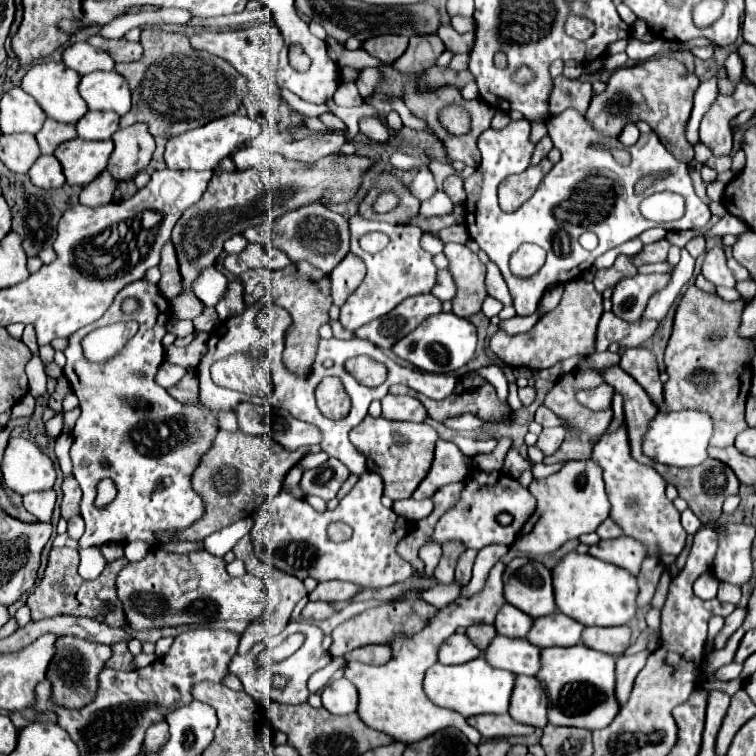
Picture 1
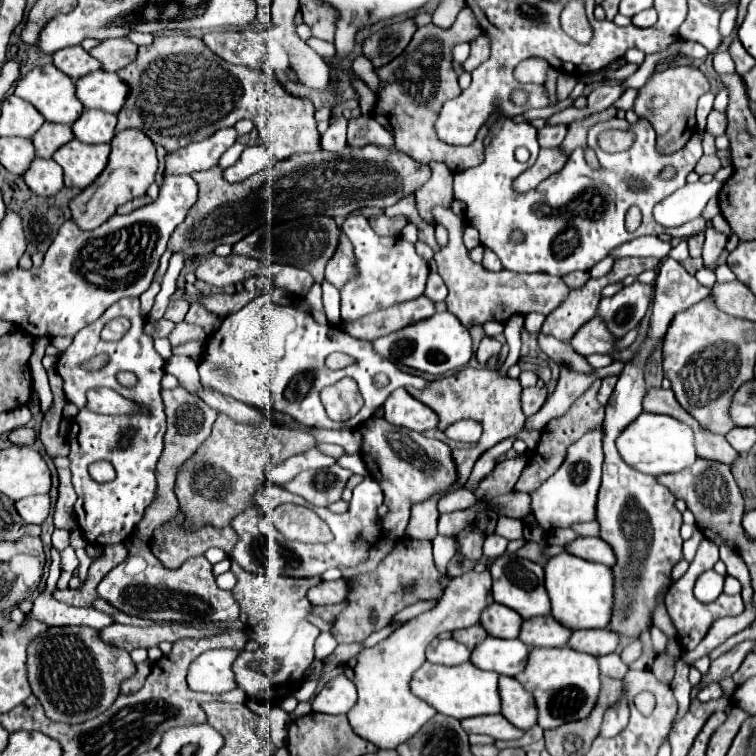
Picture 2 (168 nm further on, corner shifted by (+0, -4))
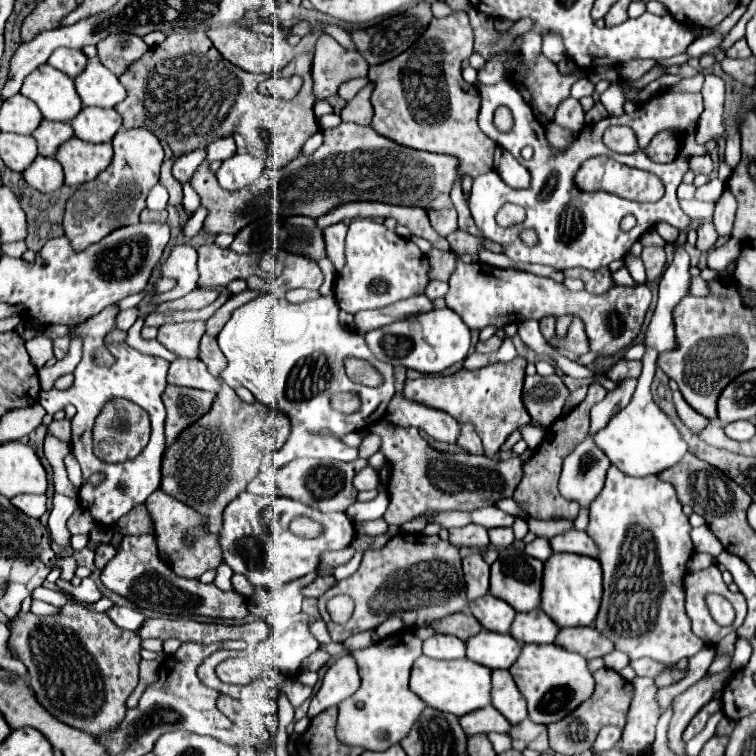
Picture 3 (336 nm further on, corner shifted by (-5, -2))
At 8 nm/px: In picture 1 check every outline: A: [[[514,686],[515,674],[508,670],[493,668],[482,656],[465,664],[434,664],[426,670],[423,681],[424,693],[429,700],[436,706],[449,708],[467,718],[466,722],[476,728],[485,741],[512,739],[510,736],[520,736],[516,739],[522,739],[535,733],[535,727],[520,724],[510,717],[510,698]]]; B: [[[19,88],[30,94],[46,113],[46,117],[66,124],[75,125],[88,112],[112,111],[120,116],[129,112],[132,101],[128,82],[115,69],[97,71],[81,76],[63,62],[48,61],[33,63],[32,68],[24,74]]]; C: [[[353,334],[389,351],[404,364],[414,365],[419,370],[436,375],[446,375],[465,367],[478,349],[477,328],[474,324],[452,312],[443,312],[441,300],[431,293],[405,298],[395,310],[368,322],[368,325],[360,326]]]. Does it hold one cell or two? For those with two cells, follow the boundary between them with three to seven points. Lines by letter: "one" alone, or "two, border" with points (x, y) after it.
A: two, border (508, 713), (479, 713), (471, 715), (467, 719)
B: two, border (81, 77), (77, 84), (77, 91), (88, 108)
C: two, border (442, 311), (426, 317), (410, 332), (400, 337), (391, 346), (389, 351)

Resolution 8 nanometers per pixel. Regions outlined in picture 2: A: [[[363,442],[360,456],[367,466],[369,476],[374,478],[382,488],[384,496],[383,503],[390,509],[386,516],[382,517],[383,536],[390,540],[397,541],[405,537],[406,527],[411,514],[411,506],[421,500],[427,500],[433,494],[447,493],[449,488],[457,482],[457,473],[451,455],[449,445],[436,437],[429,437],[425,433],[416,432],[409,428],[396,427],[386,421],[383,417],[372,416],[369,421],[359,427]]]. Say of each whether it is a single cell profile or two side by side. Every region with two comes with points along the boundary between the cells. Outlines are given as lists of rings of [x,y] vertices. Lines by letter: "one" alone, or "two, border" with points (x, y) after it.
A: one

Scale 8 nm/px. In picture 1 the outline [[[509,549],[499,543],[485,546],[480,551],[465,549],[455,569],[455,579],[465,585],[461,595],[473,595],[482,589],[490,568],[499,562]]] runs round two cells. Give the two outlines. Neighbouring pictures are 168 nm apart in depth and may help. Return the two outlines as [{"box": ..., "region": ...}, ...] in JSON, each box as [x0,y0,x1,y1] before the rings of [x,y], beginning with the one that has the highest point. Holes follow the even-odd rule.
[{"box":[461,543,509,595],"region":[[[497,543],[477,551],[470,583],[461,590],[461,595],[473,595],[482,589],[490,568],[499,562],[509,549],[506,545]]]},{"box":[455,549,477,585],"region":[[[465,549],[464,554],[458,559],[458,563],[455,569],[455,579],[460,580],[464,585],[470,583],[473,565],[477,555],[475,549]]]}]

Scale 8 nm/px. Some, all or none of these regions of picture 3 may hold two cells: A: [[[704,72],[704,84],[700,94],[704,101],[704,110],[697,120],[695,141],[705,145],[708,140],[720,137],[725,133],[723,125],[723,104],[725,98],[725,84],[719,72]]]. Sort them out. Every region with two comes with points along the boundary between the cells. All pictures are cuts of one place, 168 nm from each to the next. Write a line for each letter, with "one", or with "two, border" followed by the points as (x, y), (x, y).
A: one

